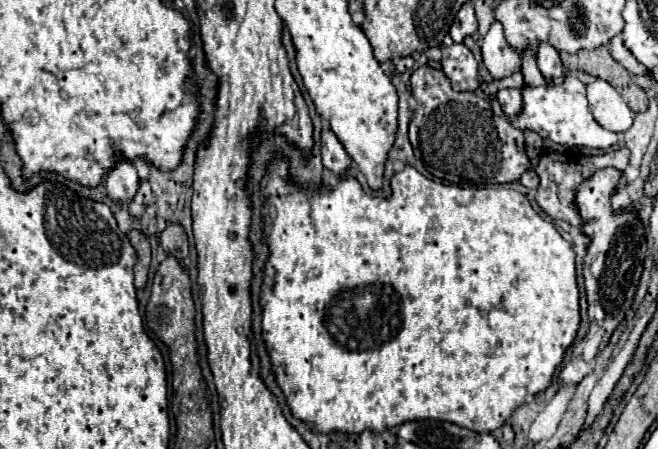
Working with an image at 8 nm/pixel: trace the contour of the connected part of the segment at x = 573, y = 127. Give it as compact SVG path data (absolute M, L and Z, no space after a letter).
M568 74L562 84L546 84L538 88L524 86L522 90L522 110L514 118L510 118L510 124L518 130L532 130L540 134L542 138L548 138L556 144L564 146L588 146L588 148L600 148L606 150L618 142L618 136L606 128L602 128L596 118L590 112L588 100L586 100L586 84L582 84L576 76Z

